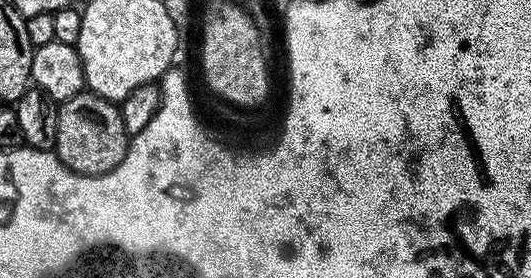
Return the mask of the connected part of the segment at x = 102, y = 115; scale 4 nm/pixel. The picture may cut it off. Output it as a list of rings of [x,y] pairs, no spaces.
[[[88,91],[60,102],[57,107],[57,157],[71,171],[88,177],[110,173],[127,155],[131,134],[123,127],[123,115],[114,102]]]

